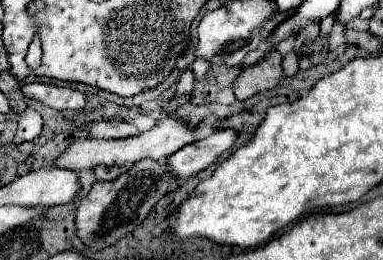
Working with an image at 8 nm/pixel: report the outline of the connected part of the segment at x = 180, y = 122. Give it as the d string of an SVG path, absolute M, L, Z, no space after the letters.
M167 116L163 120L159 120L151 130L147 132L141 132L137 134L135 138L121 138L121 140L95 140L95 138L79 138L75 140L65 152L63 156L59 158L59 168L67 168L67 170L85 170L85 168L95 168L99 164L103 166L113 166L113 164L119 164L119 166L131 166L143 158L167 158L171 154L175 154L177 150L181 150L183 146L195 142L195 132L193 128L187 124L187 120L179 118L179 116Z

